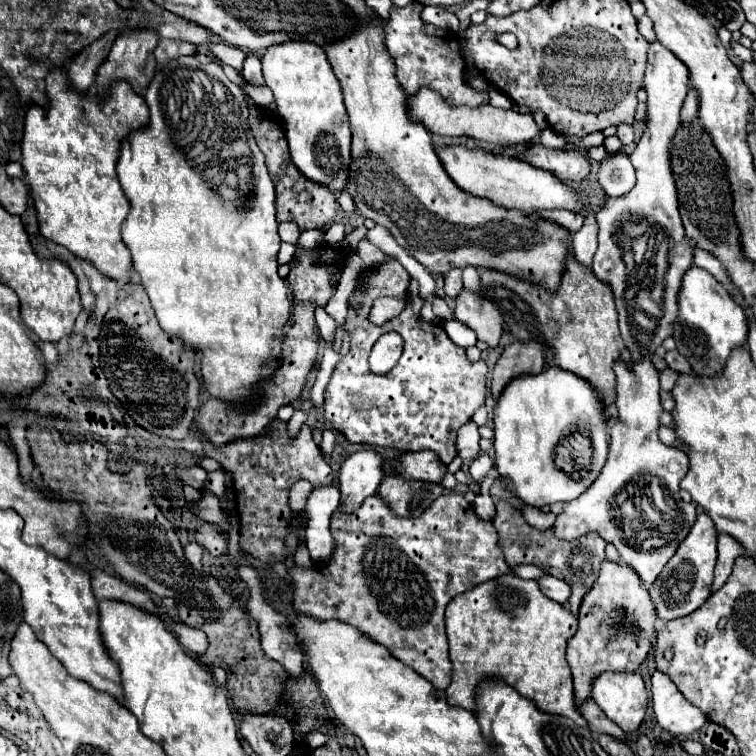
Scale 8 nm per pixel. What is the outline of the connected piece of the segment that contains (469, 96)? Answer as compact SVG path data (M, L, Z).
M411 5L391 9L389 23L385 25L385 45L397 65L399 83L411 95L415 95L421 87L429 85L429 89L439 91L443 99L451 105L469 105L469 107L487 105L489 95L475 91L467 85L463 59L455 43L451 43L451 37L445 33L447 31L437 29L433 25L425 25L417 13L411 15Z

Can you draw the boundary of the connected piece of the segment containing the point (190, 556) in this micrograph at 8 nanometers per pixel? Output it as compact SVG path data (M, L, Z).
M189 543L184 548L184 554L187 558L187 561L191 563L191 567L195 569L195 571L199 571L201 569L201 555L203 555L203 547L199 545L199 543Z

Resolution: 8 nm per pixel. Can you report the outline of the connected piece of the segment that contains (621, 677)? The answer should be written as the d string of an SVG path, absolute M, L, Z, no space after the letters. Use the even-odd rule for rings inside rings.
M601 673L593 679L591 697L625 733L637 731L647 711L647 691L641 673Z

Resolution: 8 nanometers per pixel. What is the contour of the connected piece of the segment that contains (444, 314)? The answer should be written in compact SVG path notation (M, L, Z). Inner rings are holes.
M441 297L433 299L433 313L435 313L435 317L441 319L441 321L451 321L451 319L453 319L453 311L447 307L445 299L441 299Z

